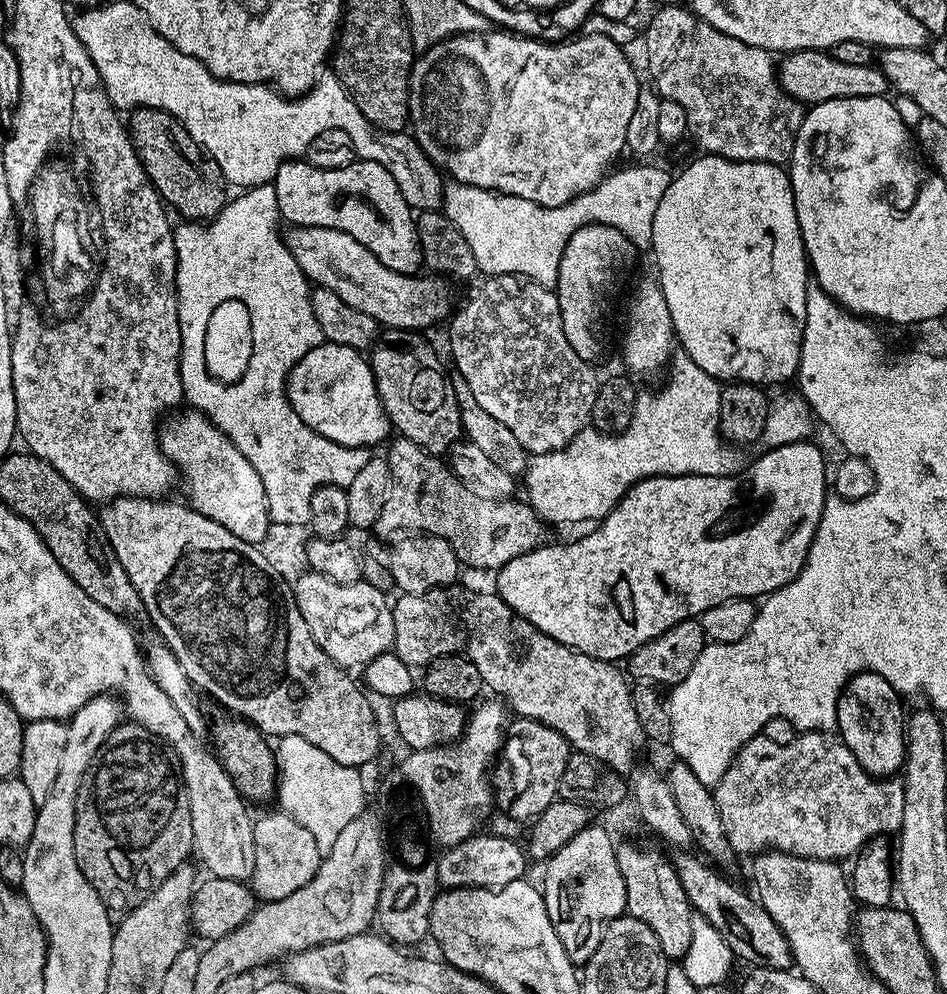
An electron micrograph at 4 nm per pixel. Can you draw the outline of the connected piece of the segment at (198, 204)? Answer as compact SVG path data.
M138 108L129 116L132 117L127 117L126 127L132 145L161 201L188 222L216 219L226 203L226 181L218 162L196 145L194 138L190 138L187 130L170 113L160 108Z

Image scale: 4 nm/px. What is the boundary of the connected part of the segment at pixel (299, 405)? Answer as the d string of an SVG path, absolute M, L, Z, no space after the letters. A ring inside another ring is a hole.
M319 344L292 367L286 391L294 414L310 430L342 446L371 449L372 444L383 445L389 439L390 425L378 398L372 365L360 356L363 355L350 346Z

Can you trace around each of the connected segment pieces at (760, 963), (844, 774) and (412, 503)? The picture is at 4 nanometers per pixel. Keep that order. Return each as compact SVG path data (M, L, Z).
M680 850L675 854L677 856L673 855L671 861L676 868L678 882L682 882L682 890L686 890L686 898L692 903L695 913L706 918L706 922L710 922L710 926L722 934L722 942L730 946L737 961L745 960L748 966L774 970L793 967L792 947L790 942L786 942L786 934L782 934L778 922L766 914L751 891L743 892L738 885L731 884L718 873L721 871L715 870L695 851Z
M819 730L801 731L794 742L787 746L778 746L778 742L770 742L770 738L758 735L754 736L750 742L746 742L736 751L736 757L730 762L726 774L714 785L714 795L718 814L722 818L722 826L726 828L726 838L730 842L733 853L752 852L759 854L765 850L775 850L777 852L789 852L795 856L808 857L811 860L835 860L843 861L843 856L855 857L861 848L868 841L876 837L887 837L888 832L899 833L900 823L904 817L904 782L900 778L877 778L869 774L864 767L854 758L854 754L844 745L843 740L833 738Z
M396 438L396 441L393 439L391 443L387 445L388 452L386 451L386 459L388 465L390 466L390 482L392 485L390 486L390 490L388 491L388 497L386 498L386 506L382 506L382 514L378 519L376 519L374 528L375 531L380 531L384 536L392 536L395 537L400 527L408 528L404 530L411 530L416 534L427 534L430 536L437 536L438 538L442 538L446 543L450 545L453 550L456 551L456 557L459 558L461 565L467 566L468 564L472 568L492 568L491 570L498 570L503 564L506 562L510 562L510 558L518 558L522 554L526 554L532 548L541 547L547 543L549 543L550 536L548 536L548 532L550 532L549 525L545 524L543 520L541 520L539 514L536 513L531 506L526 503L523 499L516 500L517 498L509 498L507 500L483 500L478 494L474 494L474 490L470 490L465 486L463 482L459 480L452 473L451 467L447 463L444 464L439 455L433 454L431 452L427 452L425 448L422 446L418 446L414 442L410 442L409 440L403 438Z

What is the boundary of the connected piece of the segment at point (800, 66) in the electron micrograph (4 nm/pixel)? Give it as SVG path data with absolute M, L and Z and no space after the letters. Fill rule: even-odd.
M824 50L787 53L786 58L779 61L778 75L784 92L805 106L838 98L874 98L885 95L890 88L888 80L879 67L871 63L851 65Z

